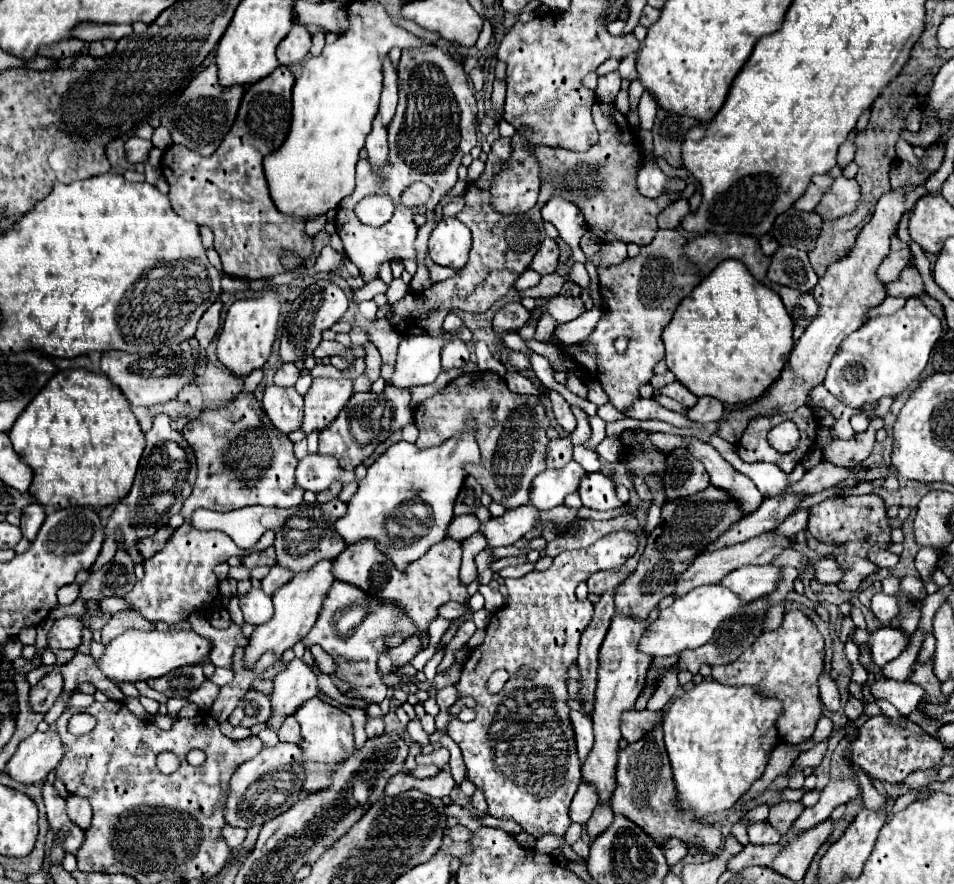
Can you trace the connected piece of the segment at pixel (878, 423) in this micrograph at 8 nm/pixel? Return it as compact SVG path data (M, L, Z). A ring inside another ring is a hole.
M876 418L870 422L866 432L854 434L850 440L832 440L830 446L824 450L824 458L836 466L856 468L860 462L864 462L874 446L874 434L878 428L882 428L882 420Z

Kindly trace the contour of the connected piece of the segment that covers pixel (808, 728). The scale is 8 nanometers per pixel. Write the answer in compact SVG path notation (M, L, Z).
M790 610L784 614L784 622L778 630L758 636L736 662L712 666L712 678L724 686L750 686L756 688L756 692L768 692L766 696L780 700L782 712L776 720L778 738L788 746L798 746L812 740L816 722L822 716L822 702L816 684L822 668L824 638L804 612Z

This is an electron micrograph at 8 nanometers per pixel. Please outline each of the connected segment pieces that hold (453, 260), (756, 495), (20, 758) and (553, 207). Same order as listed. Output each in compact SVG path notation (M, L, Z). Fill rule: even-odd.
M442 218L428 242L430 258L440 266L464 268L468 252L472 246L472 236L468 228L458 218Z
M682 436L682 438L688 444L688 452L706 466L710 482L718 488L728 490L736 500L740 500L744 514L750 514L758 508L764 496L758 492L758 488L752 484L750 478L734 470L708 442L698 440L696 436Z
M56 730L34 732L18 744L16 754L6 764L6 772L22 784L34 784L46 780L50 770L54 770L62 758L64 744Z
M552 196L544 208L542 208L542 218L552 222L558 230L558 236L574 248L574 254L567 262L560 262L555 273L566 276L570 272L570 268L579 261L586 262L586 257L579 247L580 238L586 234L586 222L584 216L580 214L578 206L572 204L570 200L562 198L562 196Z

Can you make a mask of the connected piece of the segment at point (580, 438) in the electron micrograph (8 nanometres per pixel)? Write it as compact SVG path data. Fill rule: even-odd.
M570 406L572 408L572 414L576 416L576 430L570 434L570 440L574 446L578 444L584 444L588 438L590 438L590 424L588 424L588 414L580 408L580 406Z

